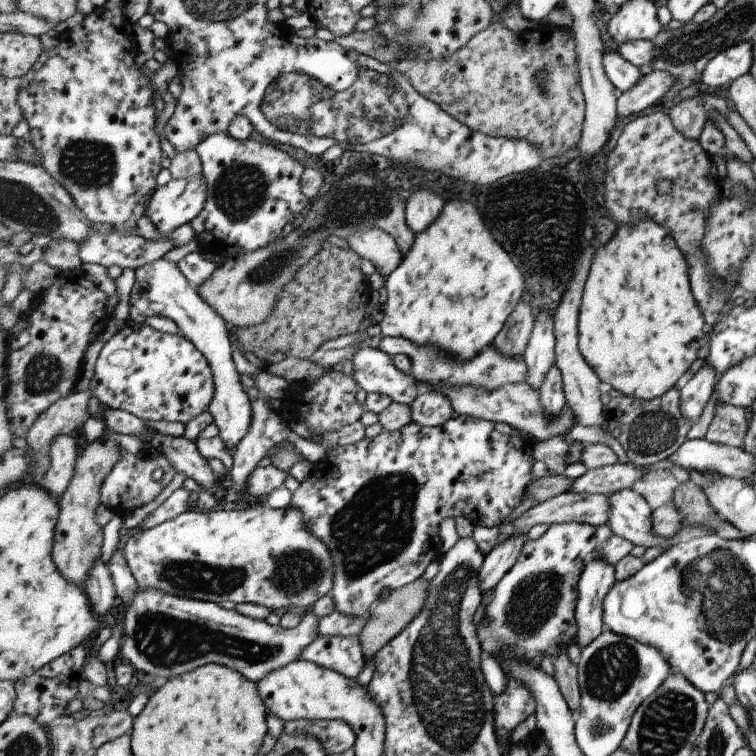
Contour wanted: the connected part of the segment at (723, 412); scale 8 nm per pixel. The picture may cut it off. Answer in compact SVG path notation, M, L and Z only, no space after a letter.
M718 403L704 440L741 449L748 424L747 410Z

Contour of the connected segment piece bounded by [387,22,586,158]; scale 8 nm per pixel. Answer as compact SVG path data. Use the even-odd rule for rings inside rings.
M495 22L454 56L433 61L403 59L387 66L407 77L418 94L433 100L470 130L493 137L526 139L542 149L544 158L549 154L555 158L580 145L586 120L586 99L580 84L576 39L569 28L558 28L544 22L535 29L513 34Z

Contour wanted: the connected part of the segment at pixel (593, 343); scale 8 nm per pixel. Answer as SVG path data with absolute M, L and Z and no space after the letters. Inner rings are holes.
M646 219L625 227L619 227L614 233L613 240L597 252L593 268L591 268L591 274L588 276L589 280L587 280L587 288L584 290L578 319L580 352L583 354L585 361L595 370L605 387L612 387L623 393L623 395L637 398L639 401L649 401L669 393L669 390L677 386L677 382L687 375L691 364L697 360L699 350L701 350L701 342L705 342L703 334L706 334L706 332L703 332L703 324L706 324L703 322L703 312L700 310L692 290L688 260L685 259L684 252L677 247L676 239L672 236L672 232L653 219Z

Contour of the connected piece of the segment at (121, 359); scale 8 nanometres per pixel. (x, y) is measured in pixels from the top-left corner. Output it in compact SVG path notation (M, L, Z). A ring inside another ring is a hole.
M132 323L103 348L90 387L92 396L105 407L122 409L143 421L168 421L186 425L199 414L208 412L216 394L216 379L208 359L183 334L162 333L145 323Z

